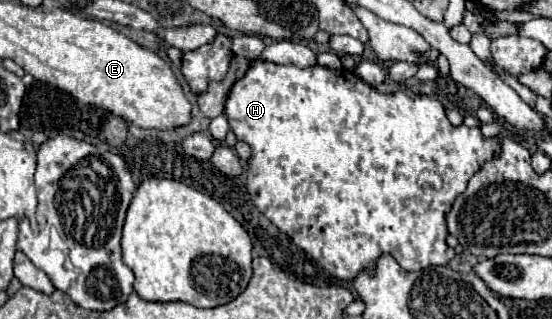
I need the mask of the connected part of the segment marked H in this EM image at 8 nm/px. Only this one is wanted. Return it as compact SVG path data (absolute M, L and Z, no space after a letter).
M256 60L252 62L250 70L240 78L224 104L224 112L228 116L230 128L234 130L238 140L244 140L252 148L252 156L248 160L248 174L246 174L246 190L252 198L252 204L274 224L278 230L282 230L300 250L304 250L316 264L320 264L326 272L340 280L354 280L360 272L374 272L376 260L384 254L390 254L396 258L396 262L408 270L408 272L418 272L426 266L436 266L436 264L448 264L454 258L454 248L446 244L448 236L448 226L446 226L446 214L450 212L454 200L466 190L466 184L470 176L474 176L486 162L498 158L502 144L498 138L486 138L482 136L480 128L468 128L468 126L452 126L446 118L444 106L440 104L438 98L434 96L408 96L404 92L394 92L394 94L382 94L376 88L368 86L362 82L354 72L348 72L344 68L340 70L330 70L324 66L308 66L308 68L298 68L294 64L280 66L272 62L262 62Z

